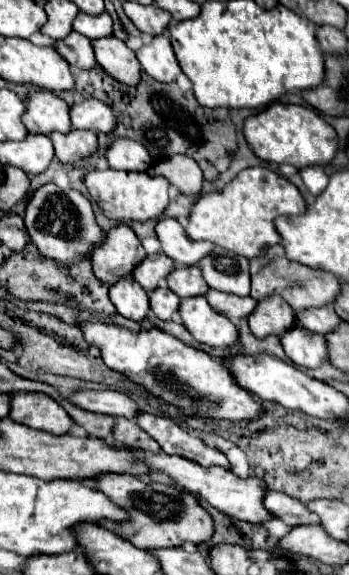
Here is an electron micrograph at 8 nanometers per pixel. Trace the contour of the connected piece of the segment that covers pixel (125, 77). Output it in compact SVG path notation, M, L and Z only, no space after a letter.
M116 36L96 38L92 40L92 48L98 66L114 80L124 84L136 84L136 80L140 80L140 62L122 40Z

